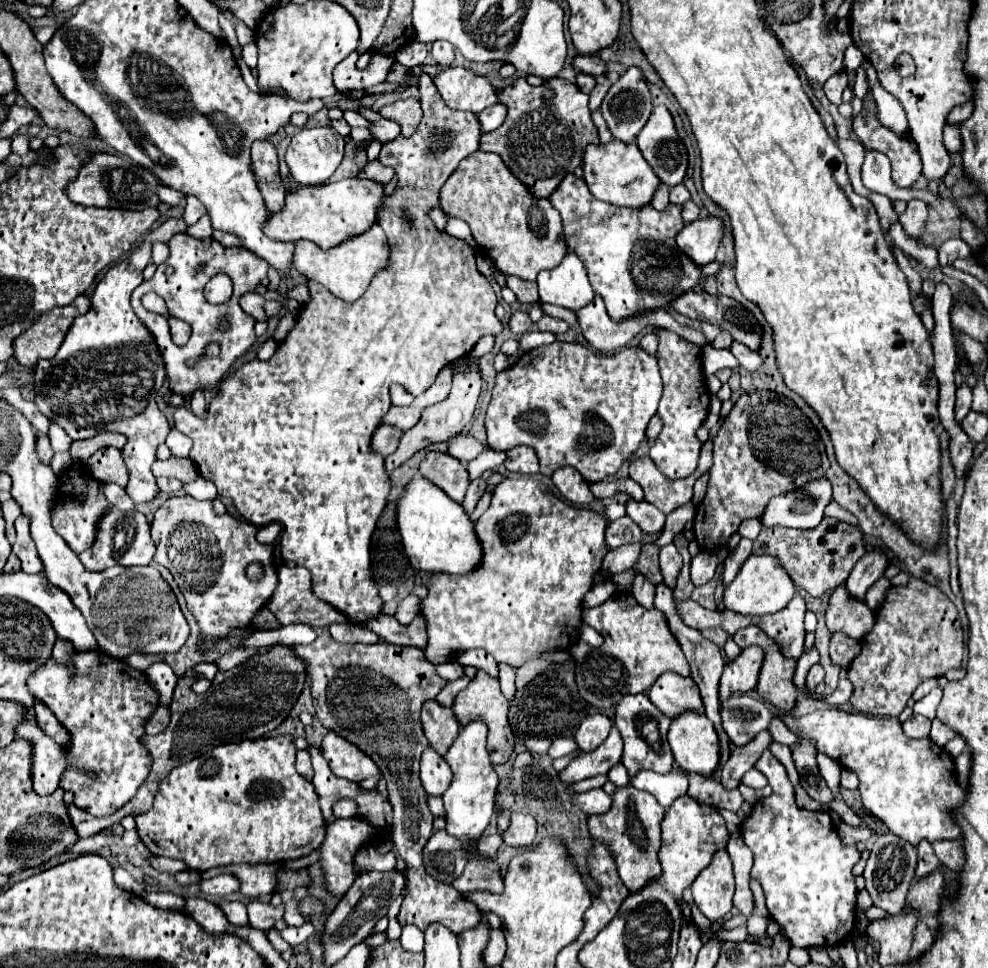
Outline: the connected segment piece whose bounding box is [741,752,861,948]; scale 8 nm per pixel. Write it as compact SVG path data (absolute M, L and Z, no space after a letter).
M763 752L755 768L765 774L773 794L753 806L753 812L741 824L741 836L745 846L753 852L751 880L763 886L771 920L779 924L781 936L787 938L791 946L829 946L831 936L841 926L843 940L849 940L855 928L857 902L853 866L859 862L861 852L841 842L829 814L801 810L795 804L793 784L783 764L779 764L771 752Z

